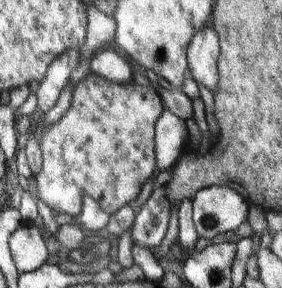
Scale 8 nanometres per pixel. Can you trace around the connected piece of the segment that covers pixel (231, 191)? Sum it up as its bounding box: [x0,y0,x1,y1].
[192,186,248,242]

